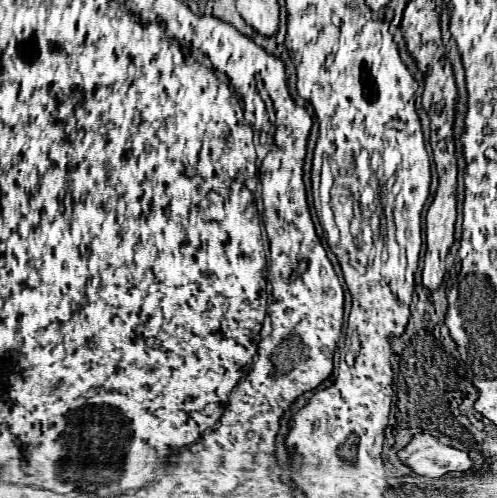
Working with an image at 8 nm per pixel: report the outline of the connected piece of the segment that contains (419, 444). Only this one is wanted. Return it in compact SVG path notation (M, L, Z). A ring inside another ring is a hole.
M419 433L413 441L399 451L399 457L409 465L417 475L437 479L449 471L467 471L471 469L471 459L465 451L443 445L437 437Z

